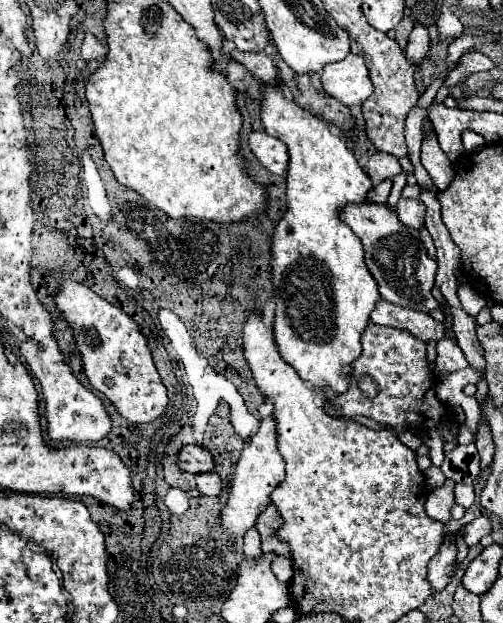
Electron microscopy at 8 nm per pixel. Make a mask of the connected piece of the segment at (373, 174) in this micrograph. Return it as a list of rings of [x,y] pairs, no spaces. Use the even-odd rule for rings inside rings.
[[[378,151],[368,159],[368,163],[364,165],[364,171],[372,181],[384,181],[384,179],[398,175],[402,171],[402,167],[394,155]]]

